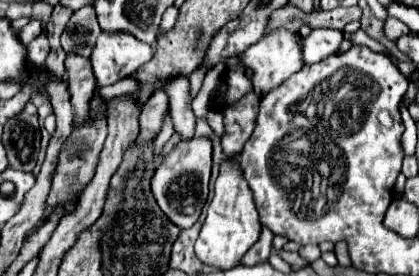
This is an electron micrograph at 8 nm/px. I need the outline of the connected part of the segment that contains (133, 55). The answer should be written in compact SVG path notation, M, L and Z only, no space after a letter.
M102 33L90 57L96 85L104 87L130 77L138 67L148 63L152 55L154 49L150 45L128 33Z

